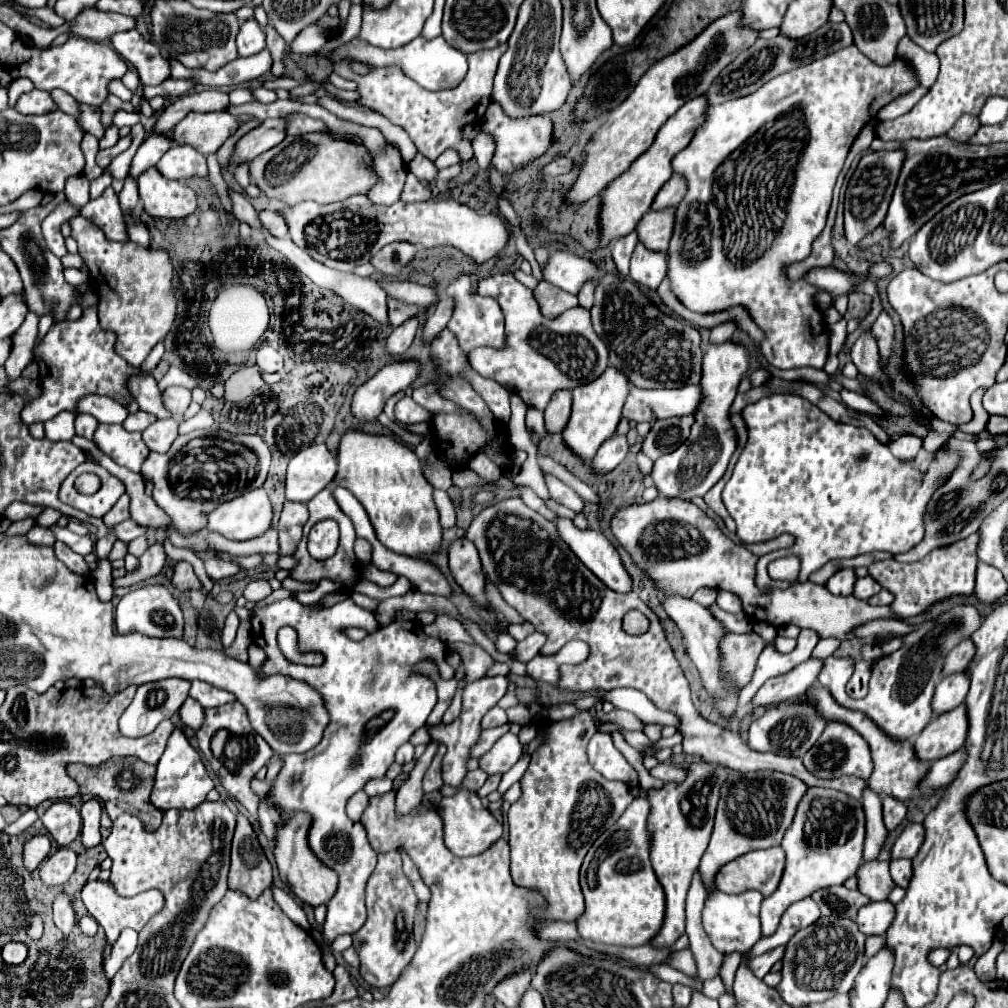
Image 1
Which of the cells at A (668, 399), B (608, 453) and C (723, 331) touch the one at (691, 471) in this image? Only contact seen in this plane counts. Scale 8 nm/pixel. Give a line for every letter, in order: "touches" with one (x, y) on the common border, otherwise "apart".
A: touches (703, 399)
B: apart
C: touches (717, 342)

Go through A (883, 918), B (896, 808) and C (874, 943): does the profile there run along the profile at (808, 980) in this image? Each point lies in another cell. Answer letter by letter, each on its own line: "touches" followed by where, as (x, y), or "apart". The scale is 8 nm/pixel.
A: touches (859, 928)
B: apart
C: touches (864, 948)

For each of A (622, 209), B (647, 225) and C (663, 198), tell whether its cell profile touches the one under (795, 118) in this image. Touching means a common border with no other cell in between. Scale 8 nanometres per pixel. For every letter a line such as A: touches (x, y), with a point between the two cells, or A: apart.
A: touches (690, 141)
B: touches (673, 229)
C: touches (686, 185)

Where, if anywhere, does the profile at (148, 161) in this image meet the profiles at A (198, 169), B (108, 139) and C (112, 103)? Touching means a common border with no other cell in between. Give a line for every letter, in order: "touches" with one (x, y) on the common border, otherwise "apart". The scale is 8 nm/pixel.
A: touches (163, 154)
B: apart
C: apart

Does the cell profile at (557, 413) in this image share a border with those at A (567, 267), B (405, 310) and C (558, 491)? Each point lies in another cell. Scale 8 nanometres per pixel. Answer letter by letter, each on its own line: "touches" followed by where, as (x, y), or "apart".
A: apart
B: apart
C: apart

